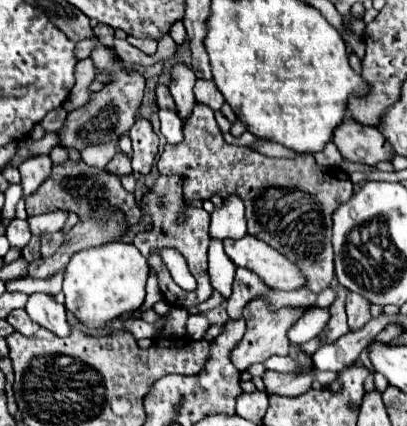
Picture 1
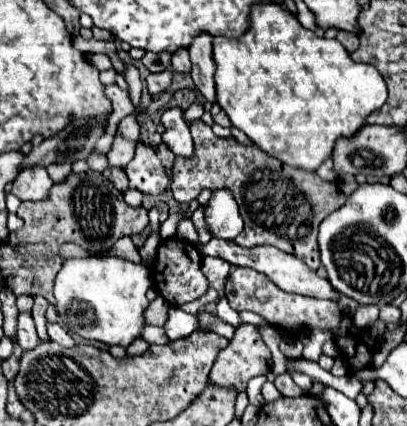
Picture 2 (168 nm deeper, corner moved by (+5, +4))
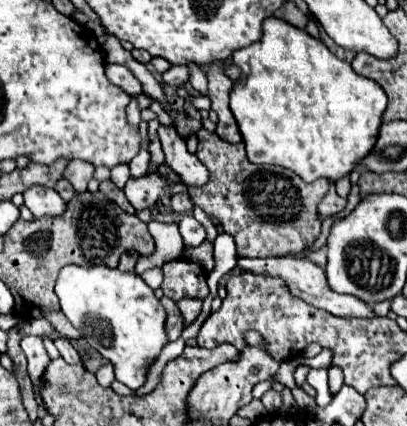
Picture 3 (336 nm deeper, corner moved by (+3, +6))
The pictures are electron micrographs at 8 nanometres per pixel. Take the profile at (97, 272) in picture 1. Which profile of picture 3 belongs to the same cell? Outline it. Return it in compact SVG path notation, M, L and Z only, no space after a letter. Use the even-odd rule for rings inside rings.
M66 265L56 281L56 295L62 313L80 331L80 335L104 359L114 363L116 379L130 389L140 389L146 381L146 365L160 355L164 347L166 313L154 291L136 273L120 271L106 265Z

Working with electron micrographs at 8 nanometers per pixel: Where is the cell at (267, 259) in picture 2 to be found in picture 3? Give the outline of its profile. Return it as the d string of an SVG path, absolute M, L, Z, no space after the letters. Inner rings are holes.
M236 257L236 263L242 271L250 271L250 273L260 273L260 275L272 275L272 277L282 277L290 289L292 295L300 297L302 301L306 301L308 305L314 305L318 309L324 309L328 313L334 315L342 315L342 317L374 317L372 309L368 305L364 305L364 301L360 301L358 297L352 295L342 295L336 293L332 289L328 289L328 283L324 281L324 269L318 267L316 263L312 263L310 259L298 259L298 257Z

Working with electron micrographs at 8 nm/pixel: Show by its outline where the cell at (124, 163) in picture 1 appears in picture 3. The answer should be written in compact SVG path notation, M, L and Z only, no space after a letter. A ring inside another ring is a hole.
M106 179L106 181L102 181L102 183L100 183L100 191L102 191L108 199L116 201L124 211L128 211L128 213L136 213L136 211L134 211L134 207L132 207L132 203L126 199L124 191L122 191L120 187L116 187L110 179Z

